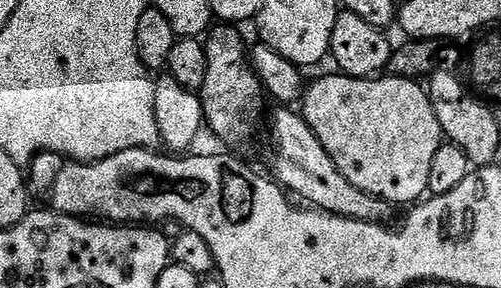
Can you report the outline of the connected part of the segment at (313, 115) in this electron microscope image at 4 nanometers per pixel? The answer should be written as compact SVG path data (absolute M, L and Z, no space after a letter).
M340 72L332 73L304 91L303 117L335 160L335 168L355 188L363 188L363 192L384 202L413 204L424 199L435 152L443 145L428 89L412 78L349 78Z

